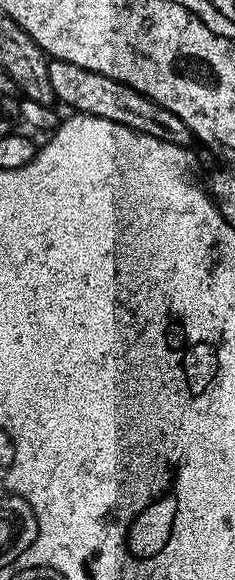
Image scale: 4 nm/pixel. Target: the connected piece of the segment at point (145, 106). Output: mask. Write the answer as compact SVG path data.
M51 59L48 62L48 73L56 100L60 104L63 102L65 106L72 107L75 110L72 112L80 116L113 121L117 125L140 131L142 135L152 135L161 141L169 141L182 147L192 142L191 131L185 125L185 121L181 121L181 117L169 113L169 109L157 105L128 83L105 77L101 73L93 73L93 69L81 69L81 65L73 65L64 59Z

